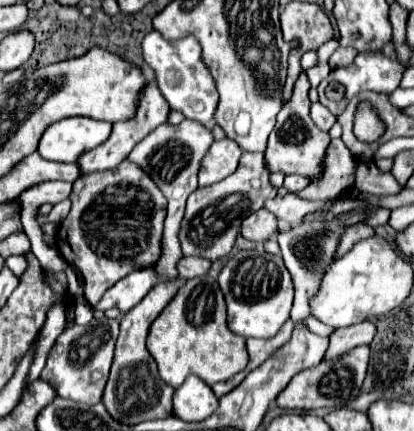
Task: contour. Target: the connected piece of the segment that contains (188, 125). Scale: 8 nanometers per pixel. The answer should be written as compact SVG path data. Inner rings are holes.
M184 120L176 126L172 126L172 124L158 126L152 134L148 134L148 138L138 142L134 146L134 150L128 154L128 160L134 162L138 168L142 168L148 176L152 176L152 180L156 182L156 186L162 190L162 194L168 200L168 208L166 208L168 214L166 214L164 238L162 238L164 258L160 258L160 274L164 274L164 278L160 278L160 282L178 276L176 262L182 258L182 254L180 254L176 230L180 228L180 218L184 216L184 206L186 206L188 196L192 194L192 190L198 188L196 170L198 170L200 158L204 156L204 150L208 150L212 140L214 138L206 126L192 122L192 120Z

